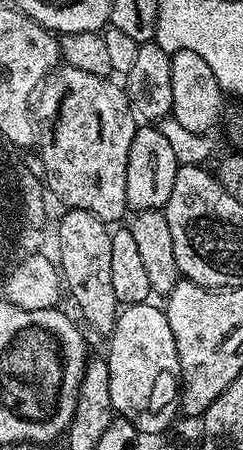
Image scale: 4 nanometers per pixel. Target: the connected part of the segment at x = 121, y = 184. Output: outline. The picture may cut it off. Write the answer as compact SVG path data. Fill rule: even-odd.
M64 64L62 67L55 70L50 77L47 78L42 86L41 92L37 97L37 113L47 125L51 125L51 134L48 135L47 141L51 146L45 152L46 160L49 162L49 184L64 201L67 207L72 209L84 209L93 215L97 215L108 223L114 223L123 212L128 212L127 204L127 164L129 163L129 149L133 147L133 135L137 128L137 118L135 110L131 108L129 99L127 98L126 88L122 84L114 85L114 80L106 77L98 77L97 75L89 75L89 71L81 71L74 69L72 65Z

